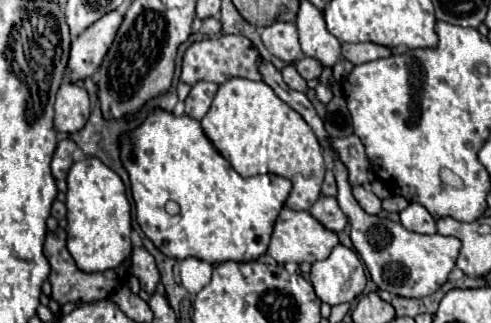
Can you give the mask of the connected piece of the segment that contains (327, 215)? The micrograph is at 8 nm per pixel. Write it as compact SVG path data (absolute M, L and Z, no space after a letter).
M319 196L319 200L311 206L311 216L317 218L325 228L333 232L341 232L347 226L347 216L341 212L337 198Z

